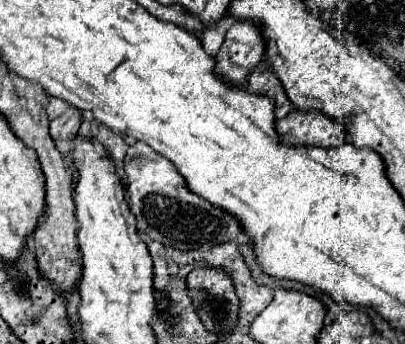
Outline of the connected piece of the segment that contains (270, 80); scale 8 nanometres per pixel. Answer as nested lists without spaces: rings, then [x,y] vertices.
[[[263,59],[259,61],[249,77],[247,77],[247,91],[251,93],[259,93],[259,95],[267,95],[271,99],[275,99],[275,117],[277,119],[283,119],[291,109],[293,105],[289,103],[289,97],[281,85],[281,81],[275,77],[273,69],[269,67],[269,63]]]

